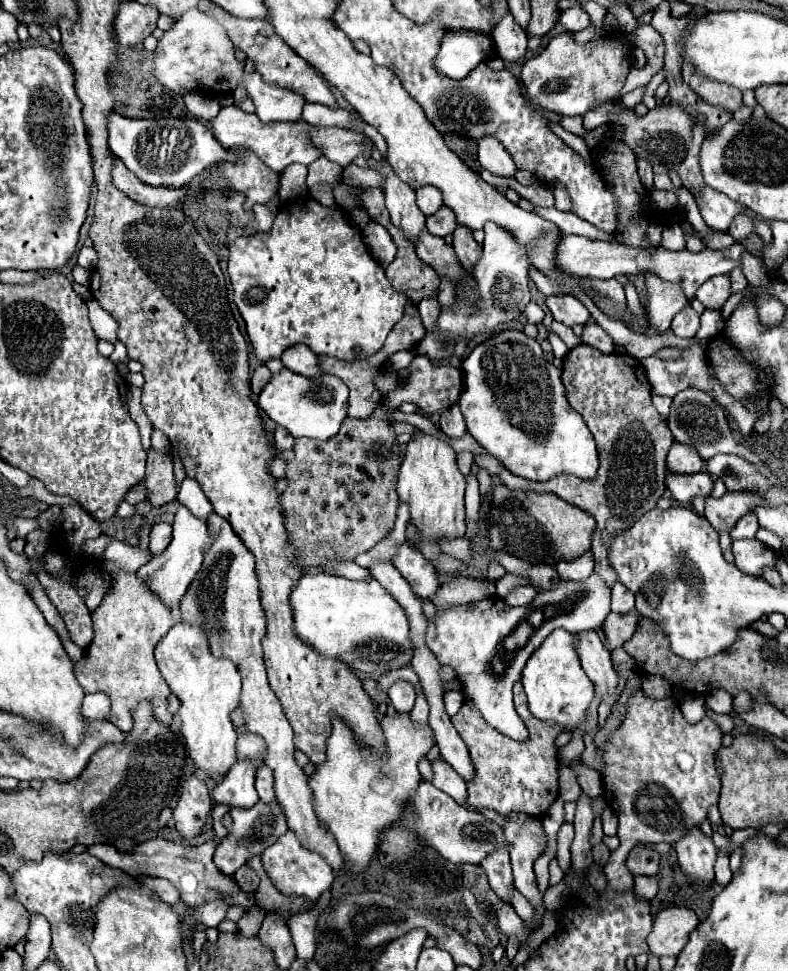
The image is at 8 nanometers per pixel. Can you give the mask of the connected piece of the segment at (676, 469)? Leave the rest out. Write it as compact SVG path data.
M674 442L666 458L666 468L672 474L696 474L702 470L702 460L686 444Z

